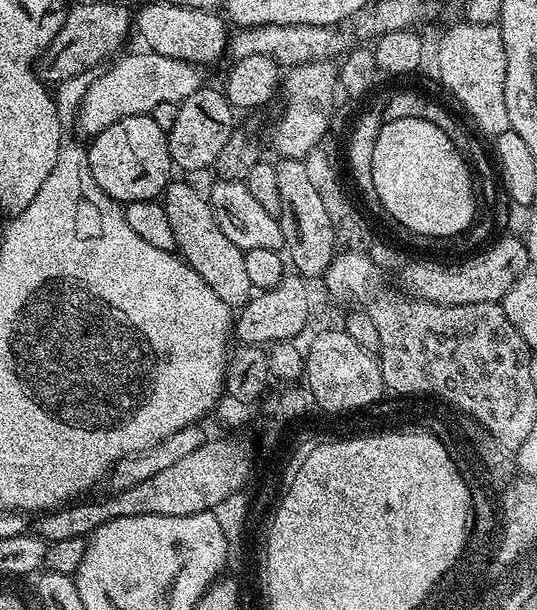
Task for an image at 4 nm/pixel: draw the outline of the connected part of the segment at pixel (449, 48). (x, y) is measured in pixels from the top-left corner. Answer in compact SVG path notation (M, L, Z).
M460 20L460 25L453 26L440 39L435 65L439 68L440 83L463 104L464 111L471 116L470 124L476 130L479 128L484 138L493 139L510 129L509 107L505 107L505 39L501 39L498 24Z

